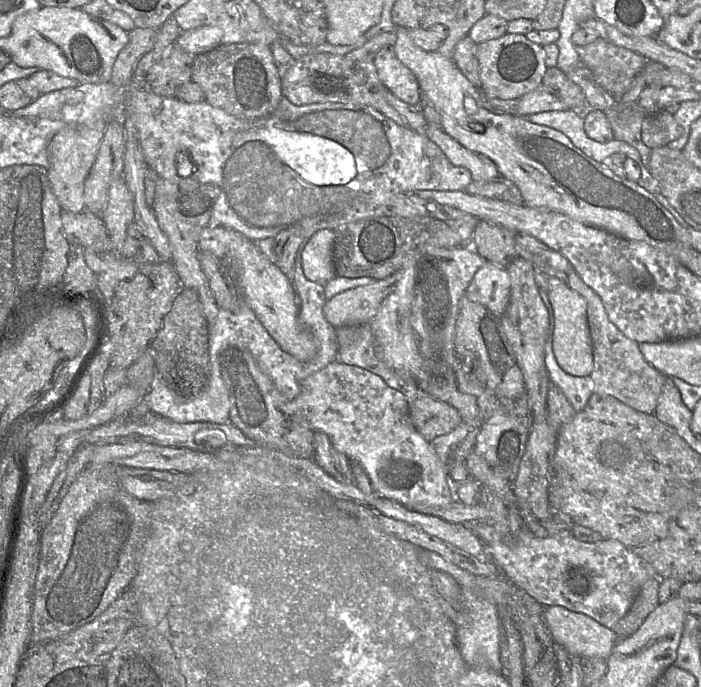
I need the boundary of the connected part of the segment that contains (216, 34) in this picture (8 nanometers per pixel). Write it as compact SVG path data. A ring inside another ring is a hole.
M205 25L188 31L182 31L176 44L192 55L206 53L221 44L224 32L218 26Z

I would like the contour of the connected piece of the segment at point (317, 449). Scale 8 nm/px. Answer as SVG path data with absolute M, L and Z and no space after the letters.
M314 432L314 460L328 474L341 484L353 484L352 462L348 457L338 451L332 444L330 438L323 432Z

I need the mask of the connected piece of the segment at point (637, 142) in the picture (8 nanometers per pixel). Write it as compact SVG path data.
M617 101L604 112L611 125L613 137L634 147L644 166L648 167L652 149L641 138L642 122L648 115L647 111L635 102Z

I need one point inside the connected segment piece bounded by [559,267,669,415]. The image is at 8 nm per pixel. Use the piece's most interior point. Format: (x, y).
(619, 370)

